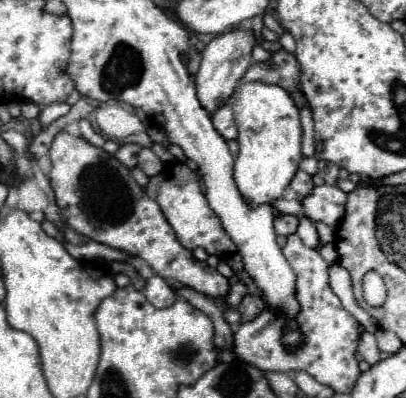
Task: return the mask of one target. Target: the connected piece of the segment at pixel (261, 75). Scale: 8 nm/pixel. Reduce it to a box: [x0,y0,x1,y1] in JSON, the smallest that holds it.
[242,49,308,109]

